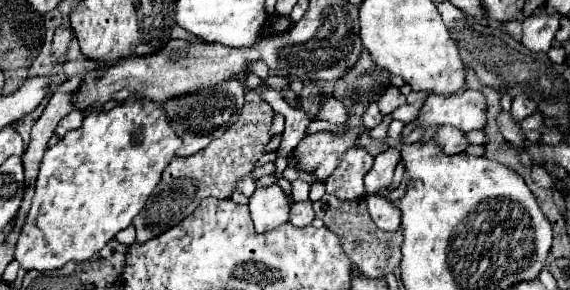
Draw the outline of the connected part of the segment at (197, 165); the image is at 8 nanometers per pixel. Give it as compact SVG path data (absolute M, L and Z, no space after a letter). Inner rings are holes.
M258 91L246 93L244 109L238 121L216 141L212 141L204 151L192 157L174 157L174 161L164 169L162 181L156 191L148 197L144 211L136 215L132 225L136 227L136 243L146 243L170 227L178 225L196 209L196 201L204 197L230 197L236 191L236 183L242 175L254 169L254 163L264 155L264 147L270 141L270 125L274 119L272 107L262 101Z

